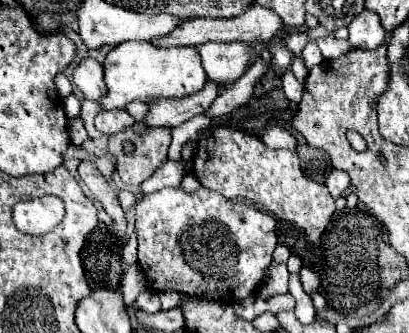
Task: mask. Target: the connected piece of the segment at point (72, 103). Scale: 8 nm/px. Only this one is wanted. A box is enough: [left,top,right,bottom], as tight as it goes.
[64,94,82,118]

